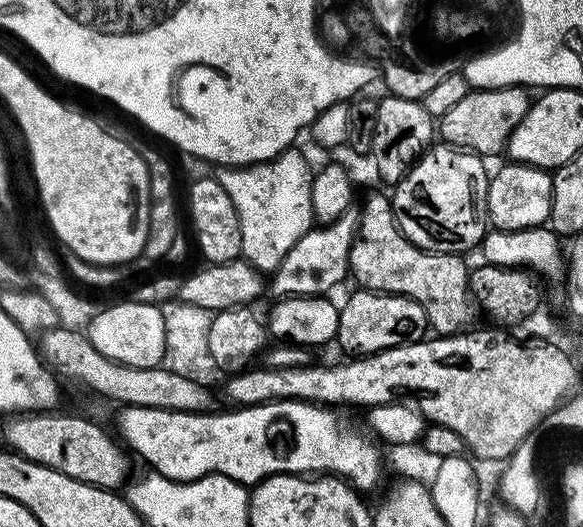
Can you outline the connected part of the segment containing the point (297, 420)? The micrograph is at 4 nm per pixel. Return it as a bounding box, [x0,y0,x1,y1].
[118,400,384,490]

